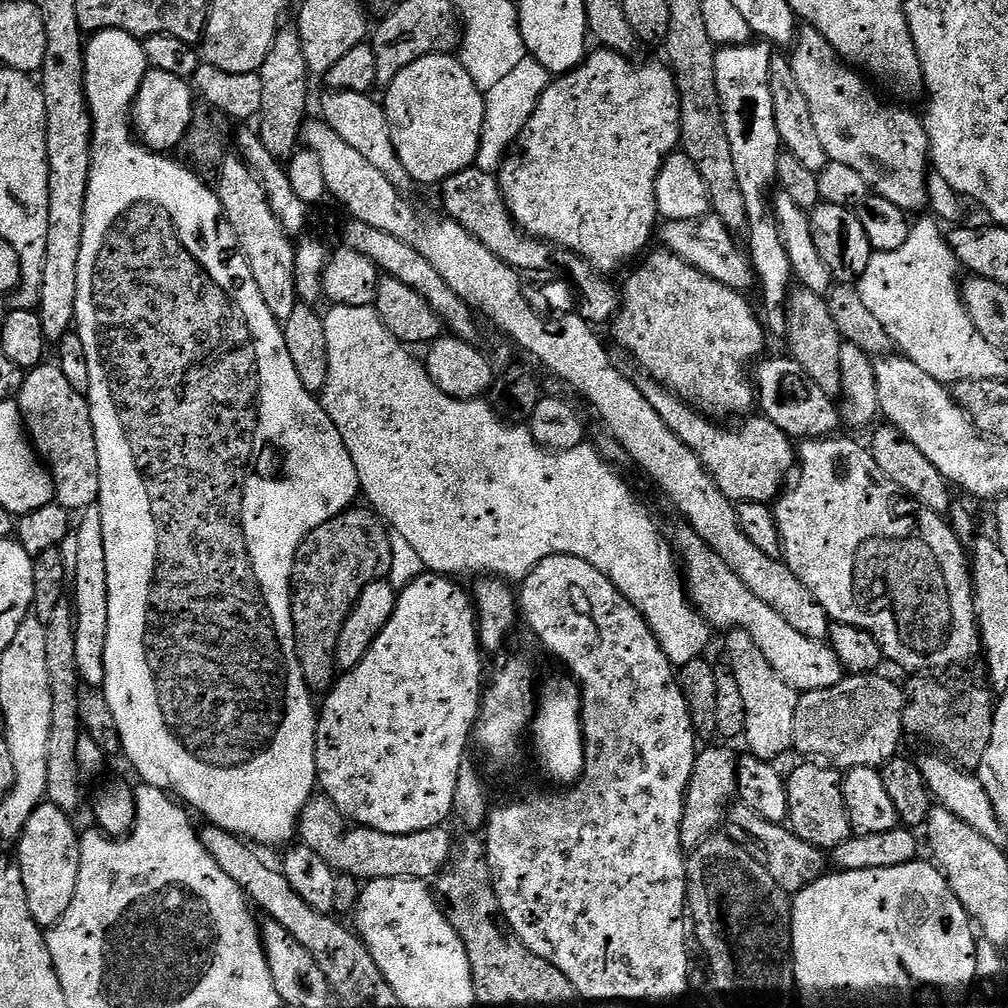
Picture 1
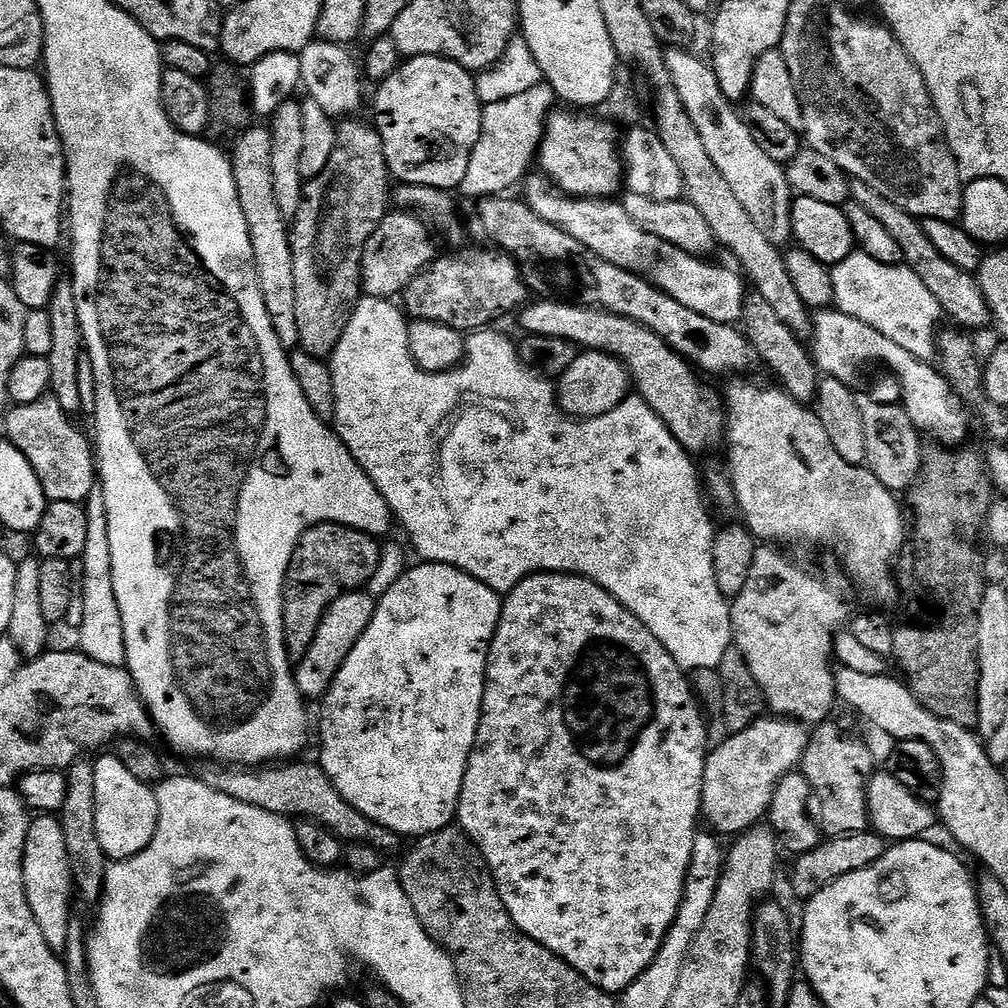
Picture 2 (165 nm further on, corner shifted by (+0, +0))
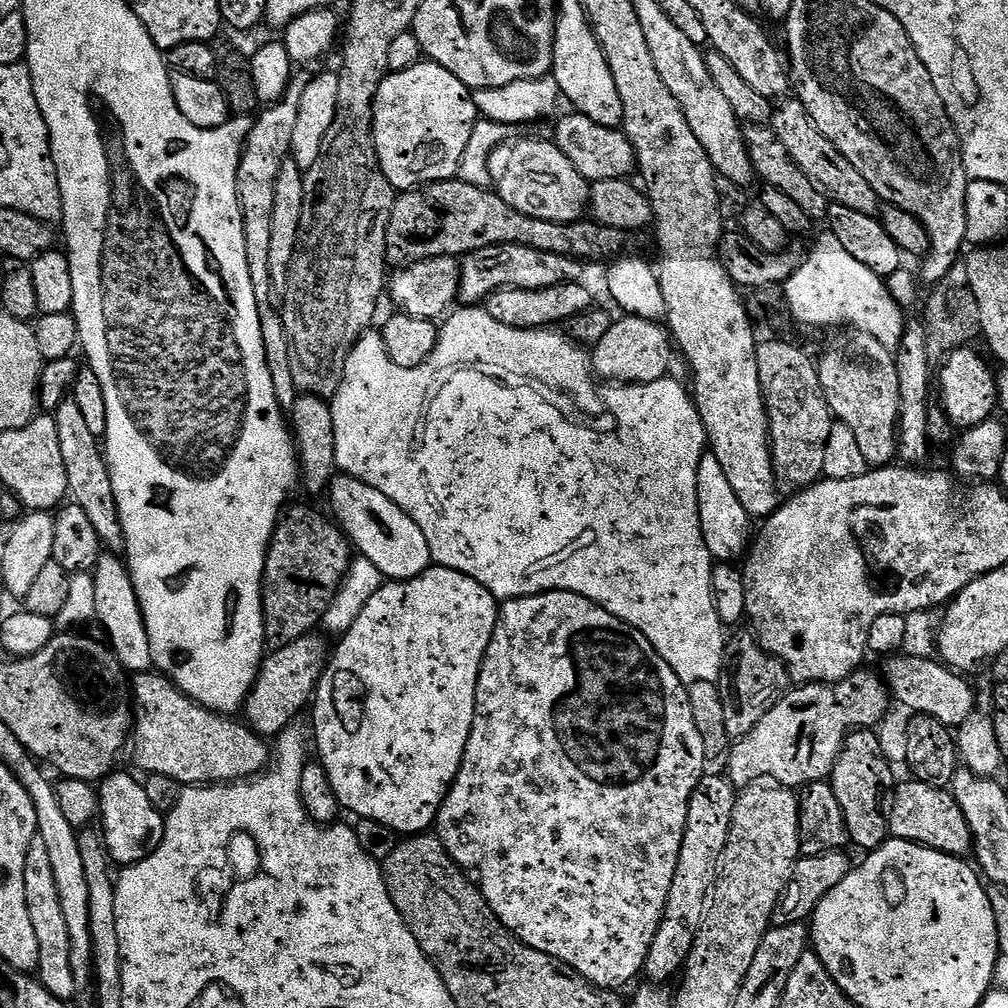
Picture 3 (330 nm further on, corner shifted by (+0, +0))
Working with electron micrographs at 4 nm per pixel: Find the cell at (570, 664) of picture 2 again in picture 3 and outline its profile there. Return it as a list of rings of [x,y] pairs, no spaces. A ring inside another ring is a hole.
[[[553,590],[539,592],[533,596],[513,596],[505,599],[499,605],[496,629],[478,674],[474,726],[470,730],[470,738],[466,742],[466,750],[464,751],[464,760],[460,764],[456,780],[446,794],[440,812],[436,816],[434,832],[446,846],[450,858],[454,858],[454,862],[459,868],[468,873],[473,881],[480,885],[480,893],[486,898],[490,910],[494,910],[494,914],[502,922],[502,926],[506,926],[512,935],[526,946],[530,946],[547,956],[553,956],[556,960],[561,960],[566,966],[578,970],[578,974],[582,974],[592,984],[596,984],[600,988],[620,990],[623,989],[623,984],[630,983],[636,975],[639,977],[643,973],[646,954],[650,950],[650,942],[654,942],[654,934],[658,934],[658,926],[662,922],[662,914],[666,910],[666,898],[670,894],[670,882],[674,882],[674,870],[678,870],[678,854],[682,850],[682,838],[686,830],[686,814],[690,806],[690,794],[694,794],[700,777],[705,775],[706,768],[704,767],[706,767],[706,761],[702,746],[702,734],[698,734],[698,726],[694,726],[694,714],[690,714],[688,689],[684,681],[678,678],[678,674],[674,674],[674,670],[670,670],[670,666],[660,657],[658,650],[654,650],[652,643],[637,628],[614,618],[614,614],[602,610],[602,606],[590,602],[590,598],[586,598],[582,594]]]

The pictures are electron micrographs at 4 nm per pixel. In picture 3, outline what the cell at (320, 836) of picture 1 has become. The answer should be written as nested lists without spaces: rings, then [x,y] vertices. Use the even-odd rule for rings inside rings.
[[[149,670],[135,673],[130,680],[130,691],[134,701],[134,739],[130,744],[130,756],[132,752],[133,758],[136,759],[137,766],[144,771],[144,774],[174,778],[174,782],[178,782],[181,786],[231,786],[238,780],[250,780],[259,777],[261,773],[269,767],[274,752],[273,749],[272,752],[268,749],[269,741],[265,739],[265,737],[252,731],[247,723],[240,721],[239,724],[236,718],[233,718],[231,715],[211,712],[208,708],[203,708],[201,704],[194,702],[178,685],[173,684],[167,676],[161,674],[159,671]]]

